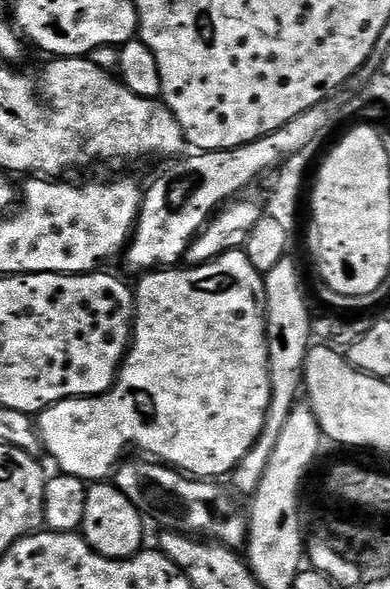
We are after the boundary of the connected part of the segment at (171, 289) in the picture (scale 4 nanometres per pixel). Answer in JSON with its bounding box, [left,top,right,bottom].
[36,249,271,483]

